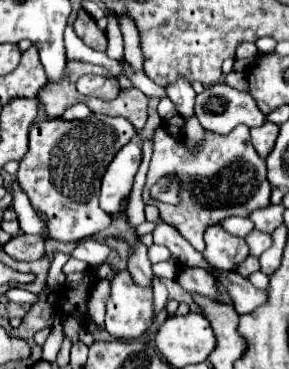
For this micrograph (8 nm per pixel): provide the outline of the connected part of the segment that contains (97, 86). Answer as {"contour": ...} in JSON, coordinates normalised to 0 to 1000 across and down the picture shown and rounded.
{"contour":[[[291,203],[277,214],[277,252],[311,257],[311,263],[339,263],[360,274],[388,274],[401,268],[401,257],[415,252],[415,230],[408,214],[381,214],[381,209],[346,209],[346,203]]]}

